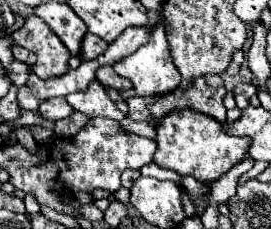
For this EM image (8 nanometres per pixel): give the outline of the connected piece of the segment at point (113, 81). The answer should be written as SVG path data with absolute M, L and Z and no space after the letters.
M101 66L97 70L97 80L103 84L103 86L109 86L109 88L115 88L115 90L125 90L125 88L131 88L131 82L127 82L125 78L119 78L115 74L115 70L111 66Z

